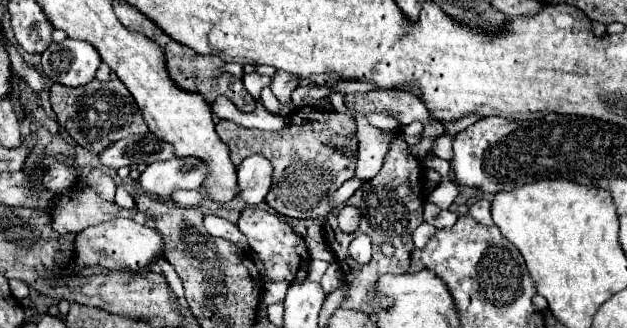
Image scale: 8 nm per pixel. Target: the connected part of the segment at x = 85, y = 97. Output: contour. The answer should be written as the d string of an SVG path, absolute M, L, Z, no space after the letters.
M93 79L91 83L83 87L65 87L59 83L53 83L49 89L49 99L51 107L57 115L57 121L61 127L67 129L67 133L85 149L99 153L111 143L135 135L135 133L147 133L149 127L143 123L143 115L127 91L127 87L119 81L113 79L109 83L101 83L99 79Z

